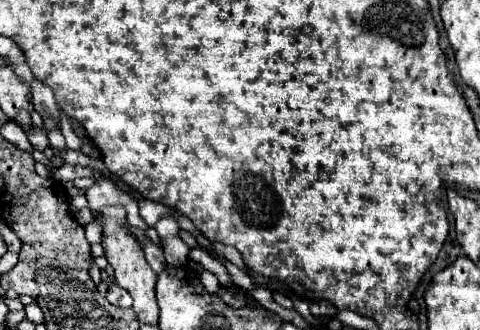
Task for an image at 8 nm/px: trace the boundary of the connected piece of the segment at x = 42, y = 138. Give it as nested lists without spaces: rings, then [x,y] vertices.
[[[30,126],[30,130],[26,130],[26,136],[30,140],[30,144],[34,146],[34,150],[38,152],[44,152],[48,148],[48,132],[44,128],[38,128],[38,126]]]

